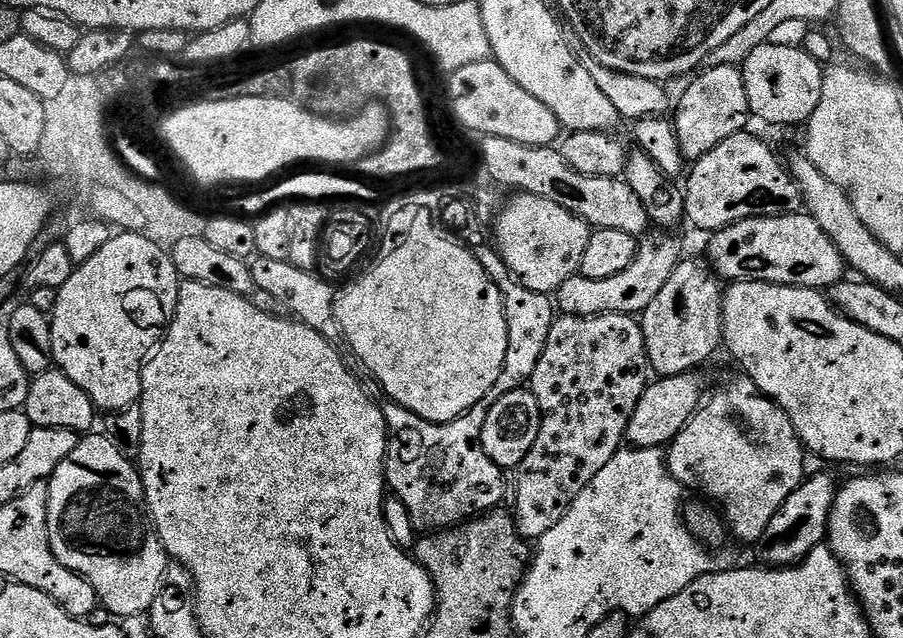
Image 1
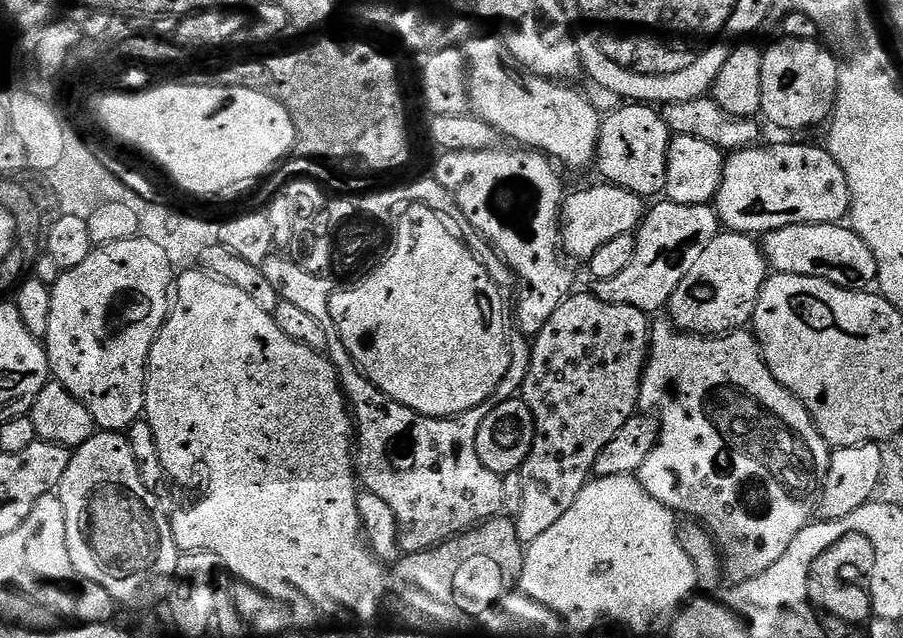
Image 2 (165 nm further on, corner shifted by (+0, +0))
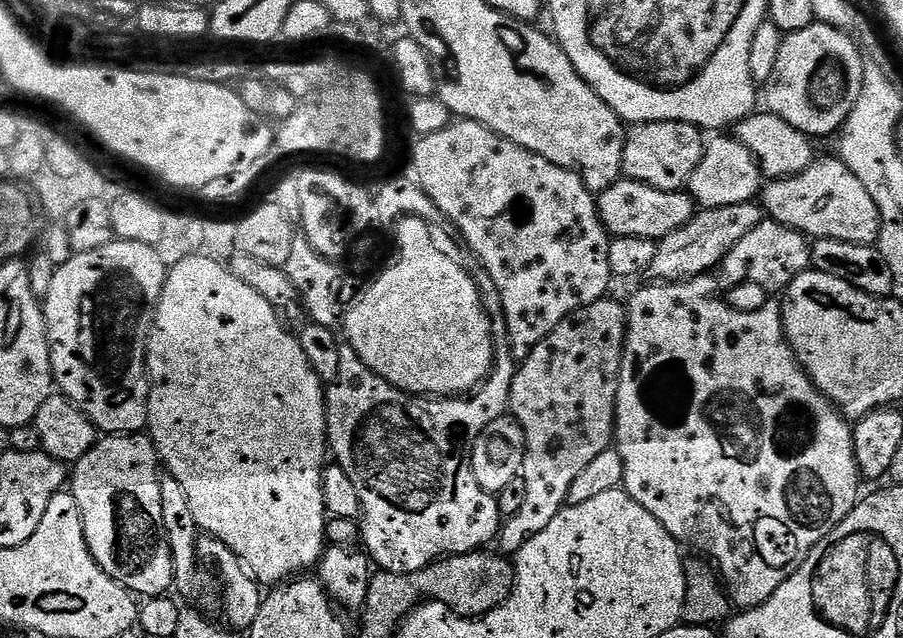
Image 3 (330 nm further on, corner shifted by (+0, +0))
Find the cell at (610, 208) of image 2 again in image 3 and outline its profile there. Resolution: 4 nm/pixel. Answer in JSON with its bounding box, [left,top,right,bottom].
[596,178,698,241]

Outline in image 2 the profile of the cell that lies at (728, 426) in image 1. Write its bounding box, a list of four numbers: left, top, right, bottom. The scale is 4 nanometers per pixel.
[638,318,832,584]

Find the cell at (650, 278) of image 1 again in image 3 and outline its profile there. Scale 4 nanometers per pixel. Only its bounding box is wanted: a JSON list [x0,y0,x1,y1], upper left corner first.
[651,202,762,282]

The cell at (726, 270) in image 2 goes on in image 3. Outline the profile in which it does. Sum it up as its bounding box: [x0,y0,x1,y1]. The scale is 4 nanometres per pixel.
[722,218,812,294]

